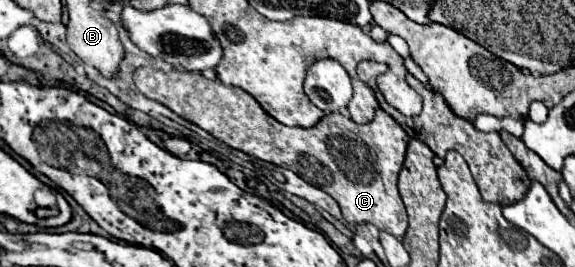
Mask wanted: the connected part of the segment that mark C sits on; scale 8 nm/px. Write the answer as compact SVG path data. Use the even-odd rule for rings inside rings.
M139 67L133 71L133 83L145 97L163 103L225 145L291 169L307 183L323 189L339 203L347 223L373 223L379 231L403 239L407 231L407 213L397 191L397 175L405 161L409 135L383 109L379 109L375 119L367 125L357 125L341 113L329 113L313 127L305 129L279 123L241 87L209 81L201 73L165 73L153 67Z

